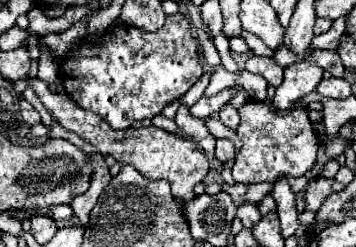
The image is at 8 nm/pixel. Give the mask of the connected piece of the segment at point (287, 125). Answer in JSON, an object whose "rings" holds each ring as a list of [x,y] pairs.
{"rings":[[[250,99],[240,109],[240,127],[238,137],[242,141],[242,149],[236,155],[236,163],[232,167],[232,177],[236,183],[252,185],[252,183],[274,183],[280,175],[302,177],[306,171],[314,167],[318,161],[316,153],[320,147],[320,139],[312,135],[312,123],[308,119],[306,109],[292,111],[272,111],[270,105]]]}

